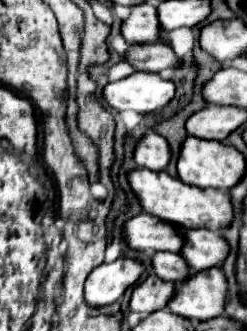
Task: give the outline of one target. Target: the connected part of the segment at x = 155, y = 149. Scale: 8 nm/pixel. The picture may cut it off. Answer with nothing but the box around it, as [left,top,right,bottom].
[134,130,172,172]

